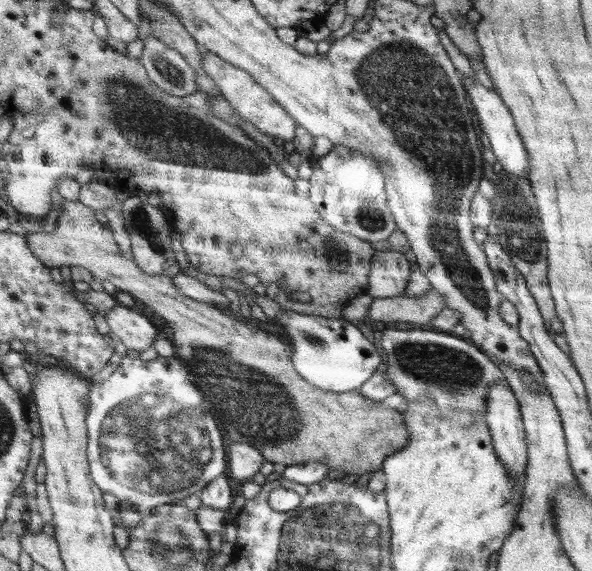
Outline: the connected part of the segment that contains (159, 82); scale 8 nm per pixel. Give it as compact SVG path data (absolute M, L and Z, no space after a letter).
M150 33L146 40L143 41L143 51L139 53L141 64L147 70L147 75L156 86L165 90L168 94L175 97L183 98L198 92L199 88L195 81L196 75L194 69L188 66L188 62L172 48L166 46L159 38Z

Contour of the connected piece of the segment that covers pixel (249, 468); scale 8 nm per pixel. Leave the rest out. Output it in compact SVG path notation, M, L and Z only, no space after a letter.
M232 443L232 446L227 445L226 450L227 468L230 468L233 478L248 481L260 472L264 460L255 447Z

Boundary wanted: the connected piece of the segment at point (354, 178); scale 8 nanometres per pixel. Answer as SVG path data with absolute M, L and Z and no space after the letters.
M334 145L328 154L311 160L311 165L313 173L309 178L310 193L307 200L313 203L320 216L334 229L370 243L386 241L397 229L395 218L390 214L385 192L385 178L378 164L371 157L364 156L358 151L348 150L344 145Z

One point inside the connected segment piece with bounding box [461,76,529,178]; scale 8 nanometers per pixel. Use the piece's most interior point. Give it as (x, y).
(497, 122)

